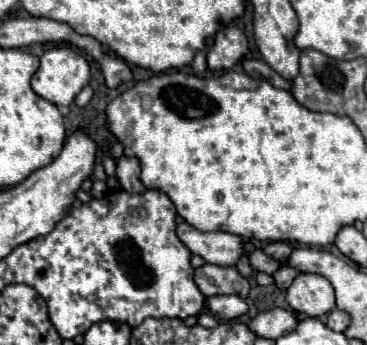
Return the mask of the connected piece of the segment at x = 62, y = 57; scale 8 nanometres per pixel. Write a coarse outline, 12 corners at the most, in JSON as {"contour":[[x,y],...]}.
{"contour":[[71,47],[41,57],[31,87],[71,105],[89,85],[85,57]]}

